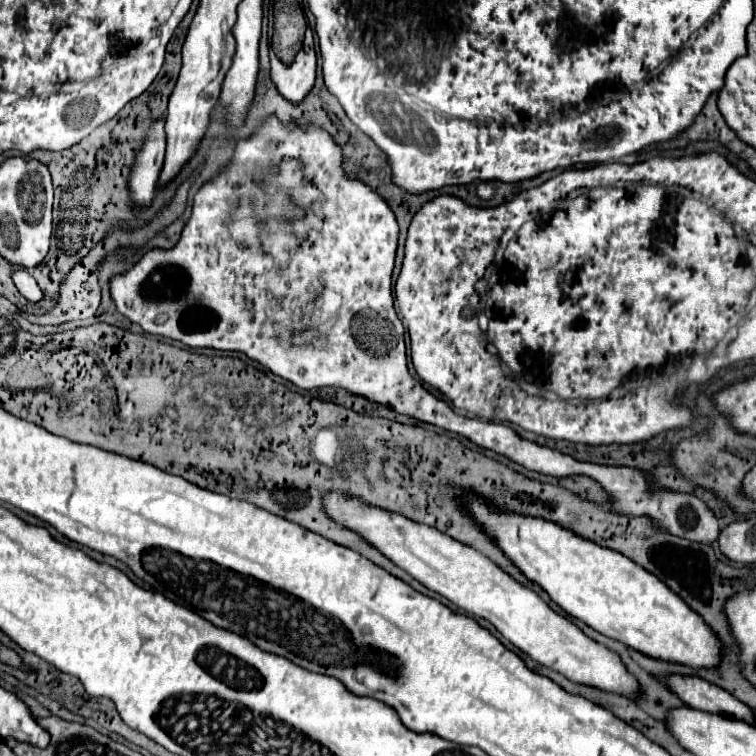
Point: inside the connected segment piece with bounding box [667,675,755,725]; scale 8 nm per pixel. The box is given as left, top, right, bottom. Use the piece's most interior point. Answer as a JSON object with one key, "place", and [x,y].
{"place":[697,693]}

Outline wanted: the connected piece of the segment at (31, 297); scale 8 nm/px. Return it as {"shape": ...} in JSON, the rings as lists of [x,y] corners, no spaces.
{"shape":[[[15,271],[13,273],[13,283],[15,283],[15,287],[19,289],[19,293],[27,299],[27,301],[31,301],[31,303],[39,303],[41,299],[43,299],[43,291],[39,289],[39,285],[35,283],[35,279],[27,273],[27,271]]]}

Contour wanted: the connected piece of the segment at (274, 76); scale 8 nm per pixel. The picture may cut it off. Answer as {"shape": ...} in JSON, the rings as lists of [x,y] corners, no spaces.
{"shape":[[[307,29],[303,47],[291,65],[285,65],[271,55],[271,81],[283,99],[291,101],[293,105],[303,103],[305,95],[315,83],[315,51],[311,29]]]}

